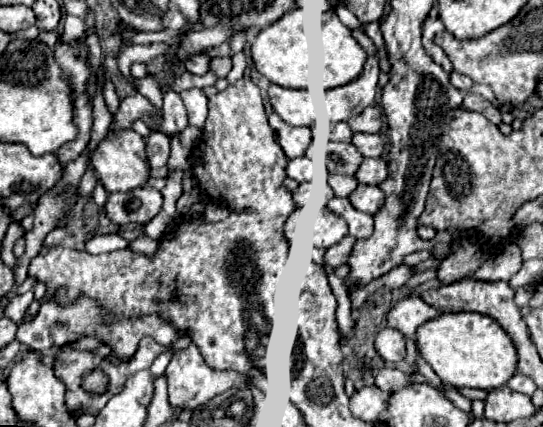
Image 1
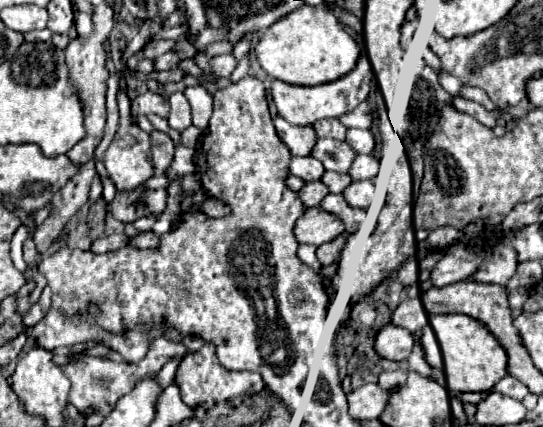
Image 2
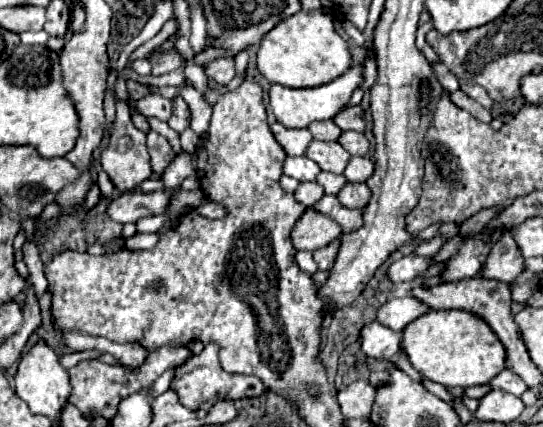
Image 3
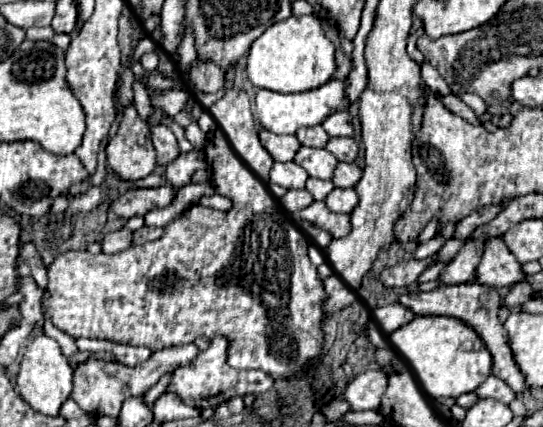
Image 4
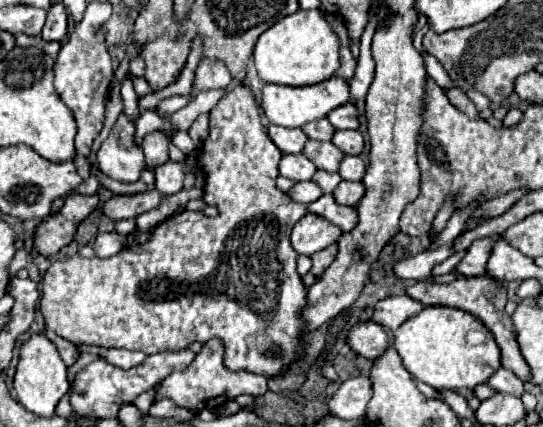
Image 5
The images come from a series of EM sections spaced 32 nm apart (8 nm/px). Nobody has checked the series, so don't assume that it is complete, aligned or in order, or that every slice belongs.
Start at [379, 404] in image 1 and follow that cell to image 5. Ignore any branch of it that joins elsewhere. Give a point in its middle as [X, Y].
[350, 402]

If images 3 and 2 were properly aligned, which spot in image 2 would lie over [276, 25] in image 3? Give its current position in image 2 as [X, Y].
[275, 20]

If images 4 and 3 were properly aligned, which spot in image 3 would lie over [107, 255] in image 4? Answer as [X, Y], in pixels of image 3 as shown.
[102, 258]

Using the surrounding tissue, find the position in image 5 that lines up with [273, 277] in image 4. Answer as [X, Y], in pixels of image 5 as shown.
[262, 285]

